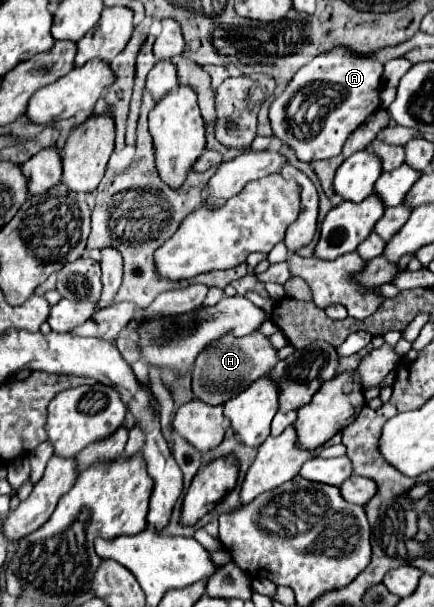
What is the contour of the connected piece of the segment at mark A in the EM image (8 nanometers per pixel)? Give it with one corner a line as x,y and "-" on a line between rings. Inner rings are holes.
333,49
317,55
295,73
285,91
271,103
269,121
273,137
287,143
295,151
295,157
305,163
339,155
345,139
379,109
381,75
383,65
379,61
365,59
347,49
-
321,83
331,87
321,87
-
295,109
295,115
289,113

